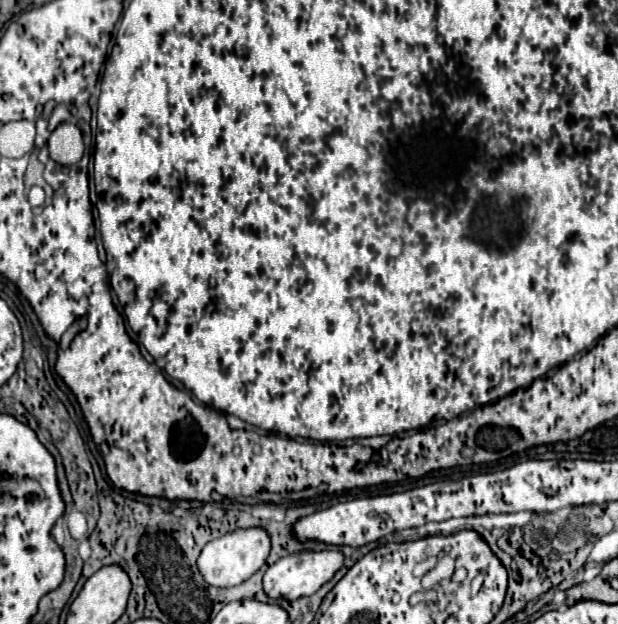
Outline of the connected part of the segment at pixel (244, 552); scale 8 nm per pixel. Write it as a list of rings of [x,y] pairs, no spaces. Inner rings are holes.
[[[250,527],[250,529],[240,529],[234,533],[222,535],[214,541],[206,543],[196,565],[208,585],[218,587],[218,589],[226,589],[226,587],[234,587],[234,585],[244,583],[252,573],[256,573],[266,563],[268,551],[270,551],[268,533],[260,527],[258,529]]]

